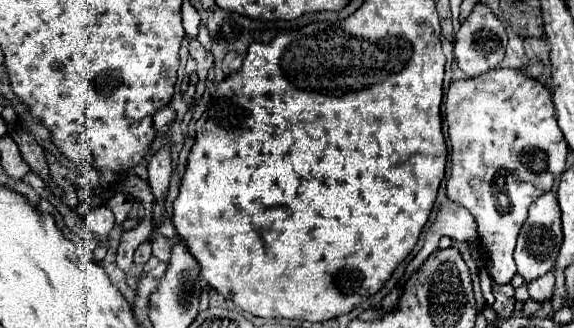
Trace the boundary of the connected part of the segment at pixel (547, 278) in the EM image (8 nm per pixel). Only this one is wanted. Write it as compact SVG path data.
M545 273L541 277L537 277L537 281L527 283L529 295L533 301L547 301L553 295L553 285L555 285L555 275L553 273Z

